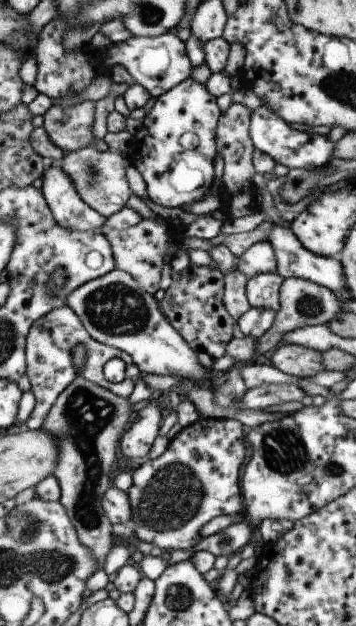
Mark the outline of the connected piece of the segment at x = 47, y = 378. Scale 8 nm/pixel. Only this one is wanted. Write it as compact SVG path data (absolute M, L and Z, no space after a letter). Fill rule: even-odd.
M68 306L54 308L50 314L46 314L46 316L42 316L34 322L26 337L25 353L26 372L31 382L32 394L35 396L34 409L26 422L30 430L38 430L42 426L43 420L46 420L46 416L48 416L48 412L54 406L58 396L66 390L69 384L74 382L75 377L82 376L87 381L102 388L107 388L122 398L128 398L135 387L134 378L122 380L118 383L108 382L104 378L103 368L110 358L120 358L127 364L132 364L133 360L127 352L94 340L86 332L78 315ZM80 344L86 348L86 362L84 362L84 366L78 368L78 366L74 366L72 350L74 350L74 346L80 346Z

